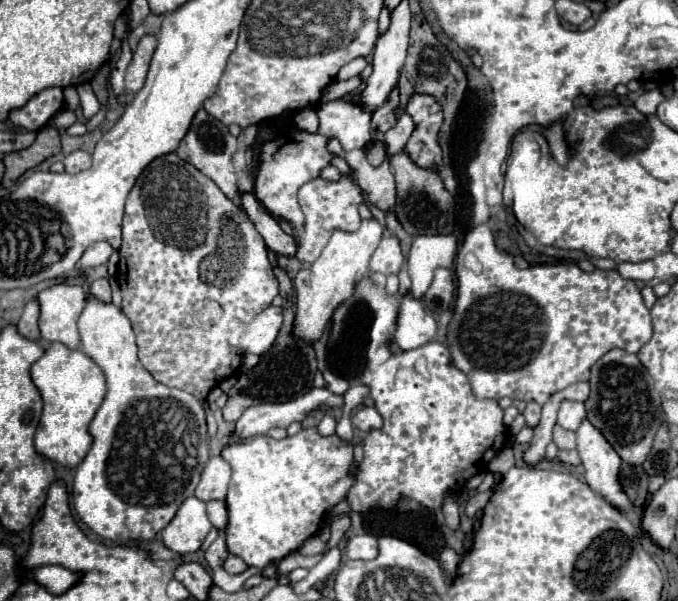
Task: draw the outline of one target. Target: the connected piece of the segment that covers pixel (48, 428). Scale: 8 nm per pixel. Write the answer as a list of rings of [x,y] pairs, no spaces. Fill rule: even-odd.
[[[52,342],[46,348],[44,356],[32,364],[30,376],[44,402],[40,430],[34,438],[36,450],[42,456],[56,460],[64,466],[78,466],[92,444],[88,424],[106,394],[106,378],[102,368],[82,350],[70,350],[60,342]]]

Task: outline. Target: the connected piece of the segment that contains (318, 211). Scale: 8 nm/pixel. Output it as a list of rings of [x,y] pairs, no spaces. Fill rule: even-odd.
[[[350,170],[348,174],[340,174],[340,180],[336,182],[328,182],[322,178],[306,182],[298,190],[298,202],[306,216],[302,236],[300,236],[300,246],[296,252],[296,258],[300,262],[314,262],[320,256],[322,248],[328,244],[334,230],[354,232],[354,228],[358,228],[358,224],[362,222],[358,214],[358,206],[362,204],[362,188],[358,186],[354,170]]]

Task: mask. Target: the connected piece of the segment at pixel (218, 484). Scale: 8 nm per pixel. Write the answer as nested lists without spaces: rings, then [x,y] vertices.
[[[214,456],[208,460],[202,480],[196,486],[196,498],[202,502],[210,500],[226,500],[228,482],[230,482],[230,464],[222,460],[220,456]]]

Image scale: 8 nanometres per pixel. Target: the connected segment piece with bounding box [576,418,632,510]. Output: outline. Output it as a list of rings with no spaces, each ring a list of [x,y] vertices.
[[[584,418],[580,428],[576,430],[576,442],[576,450],[586,470],[584,476],[588,486],[596,494],[602,494],[602,498],[606,498],[616,508],[630,510],[632,504],[618,484],[618,468],[622,460],[614,452],[614,448],[610,448],[610,442],[602,436],[602,432],[598,432],[594,424],[590,424],[588,418]]]

